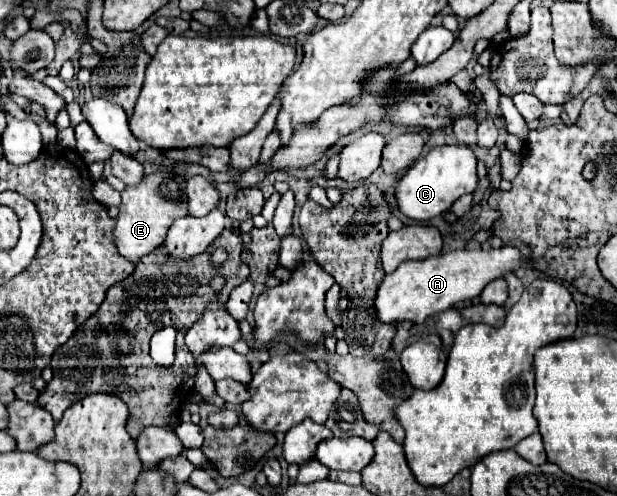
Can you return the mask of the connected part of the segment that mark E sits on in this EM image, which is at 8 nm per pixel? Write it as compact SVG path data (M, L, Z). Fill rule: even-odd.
M153 172L145 176L145 180L139 186L127 186L121 192L121 196L123 196L123 204L119 206L115 240L119 254L129 258L131 262L137 262L141 256L159 248L173 220L189 214L185 180L173 172Z

